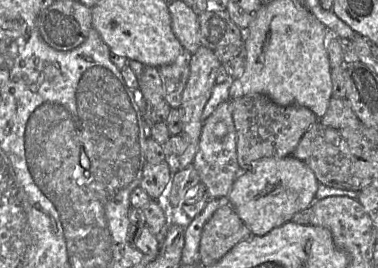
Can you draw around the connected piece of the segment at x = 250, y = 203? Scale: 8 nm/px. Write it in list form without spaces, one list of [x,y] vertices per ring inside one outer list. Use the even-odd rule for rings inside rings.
[[[291,156],[265,158],[254,162],[234,182],[227,199],[251,235],[263,236],[291,221],[294,214],[311,206],[319,186],[314,172]]]

